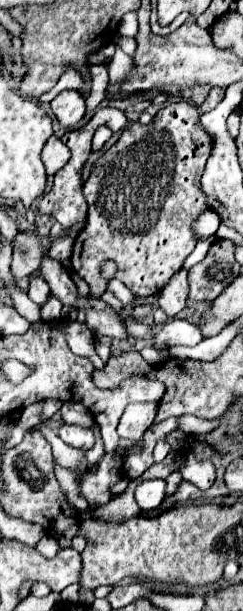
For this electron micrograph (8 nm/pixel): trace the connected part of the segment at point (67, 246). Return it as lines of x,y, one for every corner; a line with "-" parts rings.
59,237
57,243
53,243
53,247
49,249
49,257
55,261
65,261
71,257
71,249
73,249
73,239
71,237

